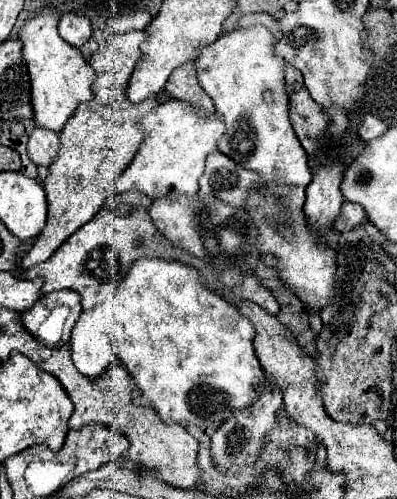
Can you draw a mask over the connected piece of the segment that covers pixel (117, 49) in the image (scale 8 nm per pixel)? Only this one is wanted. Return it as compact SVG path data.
M125 32L115 34L107 40L107 44L89 60L97 80L93 82L95 98L89 102L83 102L77 106L73 116L67 120L63 130L59 132L61 148L57 156L53 158L53 164L49 164L49 174L43 180L43 188L47 194L47 224L41 230L41 234L35 238L33 246L21 256L19 266L21 270L33 268L35 264L41 264L51 258L51 254L83 224L87 224L101 204L107 198L107 184L113 184L113 180L129 166L133 160L141 140L143 132L139 128L139 120L155 108L157 96L153 100L145 100L141 104L129 104L125 96L125 88L129 82L129 76L139 60L139 46L145 40L145 32Z

